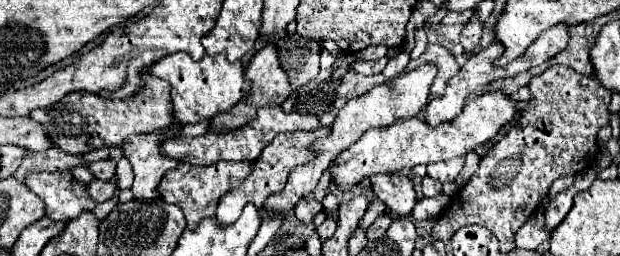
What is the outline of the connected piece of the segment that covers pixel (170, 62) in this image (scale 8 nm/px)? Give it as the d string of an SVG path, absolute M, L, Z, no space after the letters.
M175 52L159 62L151 64L149 74L167 80L171 84L171 104L173 104L173 120L179 124L197 124L201 120L209 120L219 112L231 110L239 100L245 98L249 86L243 78L243 64L241 62L227 62L225 54L217 56L203 56L195 62L189 54Z

